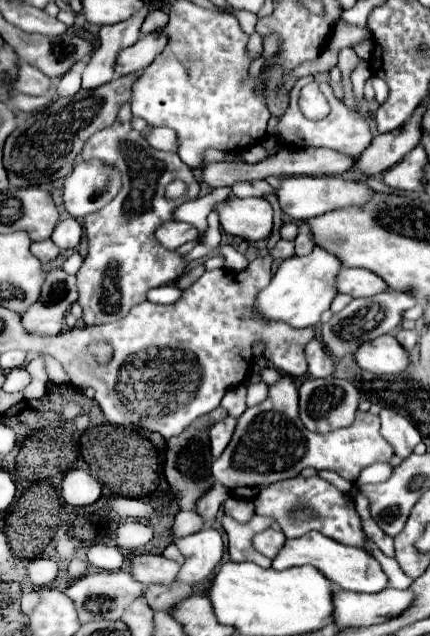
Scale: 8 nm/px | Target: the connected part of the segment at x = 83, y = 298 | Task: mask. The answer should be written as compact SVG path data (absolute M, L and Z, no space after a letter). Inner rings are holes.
M131 101L119 107L113 127L105 127L87 139L81 157L83 161L97 159L119 169L123 183L111 203L83 217L83 231L89 245L85 261L77 271L77 301L83 307L85 325L101 325L123 319L135 305L145 301L149 289L173 283L183 273L187 263L181 255L165 251L153 233L161 223L173 219L171 213L175 207L195 199L201 185L177 153L153 149L141 133L131 129ZM175 179L189 179L189 191L177 199L167 199L165 187Z

